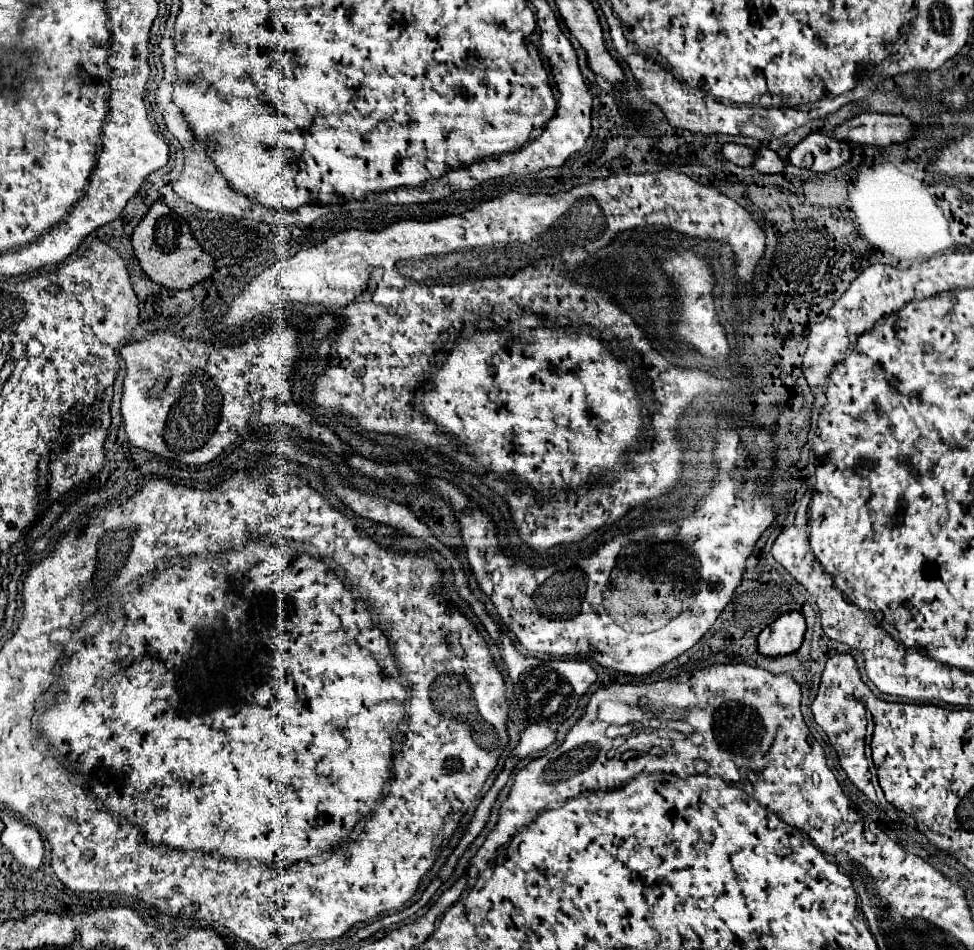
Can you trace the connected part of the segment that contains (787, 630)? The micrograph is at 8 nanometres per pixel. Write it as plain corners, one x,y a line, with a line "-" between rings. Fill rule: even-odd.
800,612
782,614
758,634
758,652
762,656
784,656
800,648
806,632
806,622

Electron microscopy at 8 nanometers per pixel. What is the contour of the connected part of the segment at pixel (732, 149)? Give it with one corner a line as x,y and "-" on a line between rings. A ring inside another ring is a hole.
724,144
722,146
722,156
726,160
730,160
732,164
750,166
752,160
754,160
754,150
746,148
746,146
740,146
740,144

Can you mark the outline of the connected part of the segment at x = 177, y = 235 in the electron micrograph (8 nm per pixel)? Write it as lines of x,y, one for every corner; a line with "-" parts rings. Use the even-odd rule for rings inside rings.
162,200
154,202
142,222
136,226
132,234
132,248
146,276
152,282
172,290
192,288
214,272
214,258
196,244
188,230
188,224
178,214
174,214

